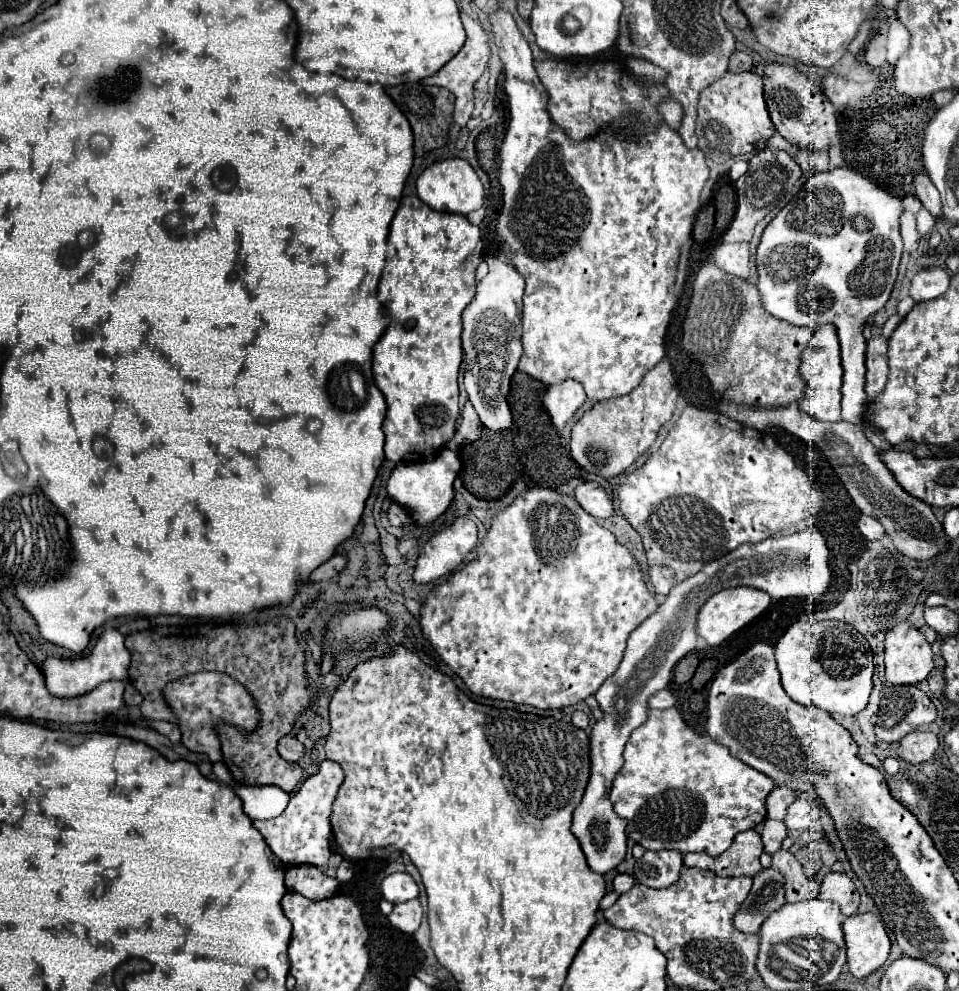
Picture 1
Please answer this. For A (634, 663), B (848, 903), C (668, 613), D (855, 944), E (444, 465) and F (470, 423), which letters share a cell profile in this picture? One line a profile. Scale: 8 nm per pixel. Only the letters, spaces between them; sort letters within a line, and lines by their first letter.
A C
B
D
E
F

